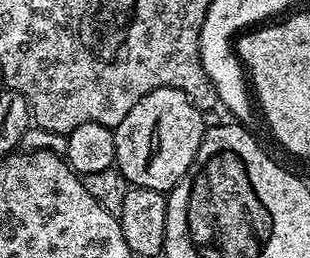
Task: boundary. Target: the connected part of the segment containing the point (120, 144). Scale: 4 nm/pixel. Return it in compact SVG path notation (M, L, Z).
M158 89L145 95L121 119L119 125L114 126L115 134L115 165L123 173L124 178L132 186L149 187L153 191L167 193L189 171L193 159L203 142L205 128L202 121L202 112L179 89Z

